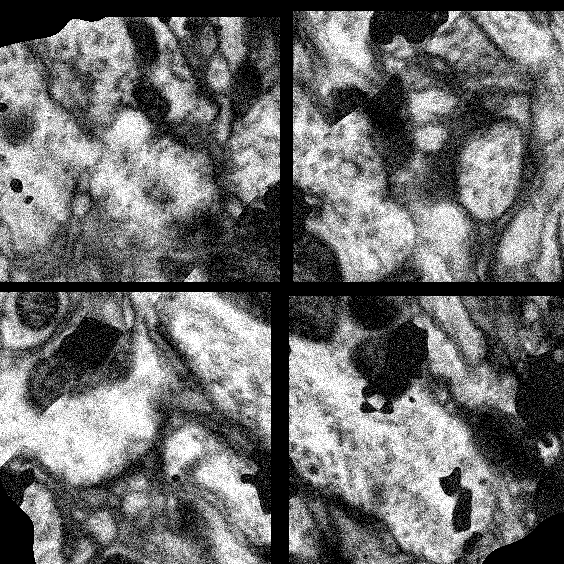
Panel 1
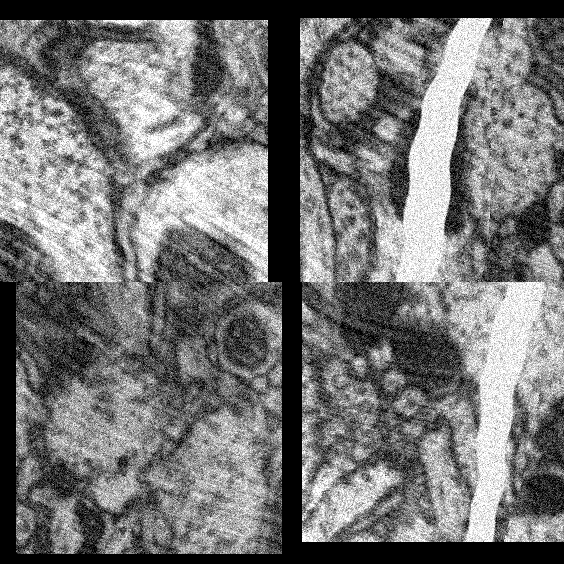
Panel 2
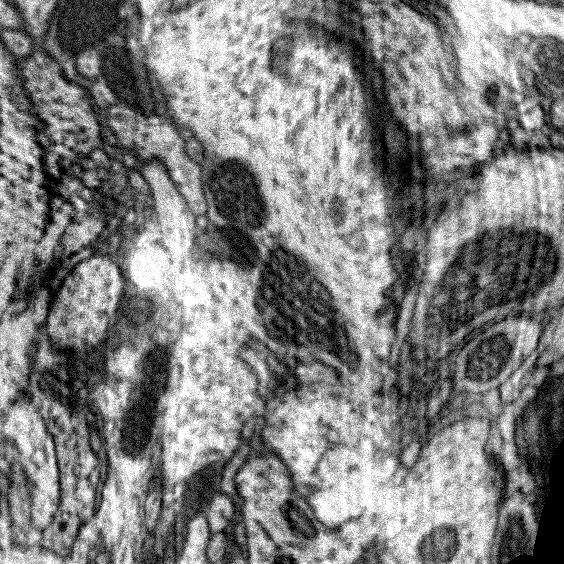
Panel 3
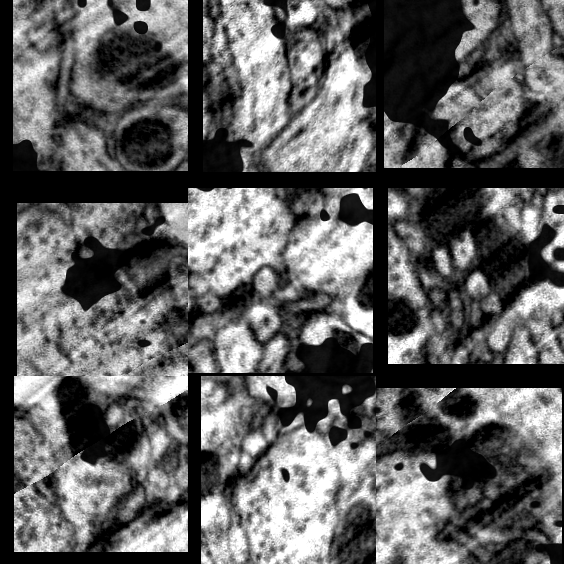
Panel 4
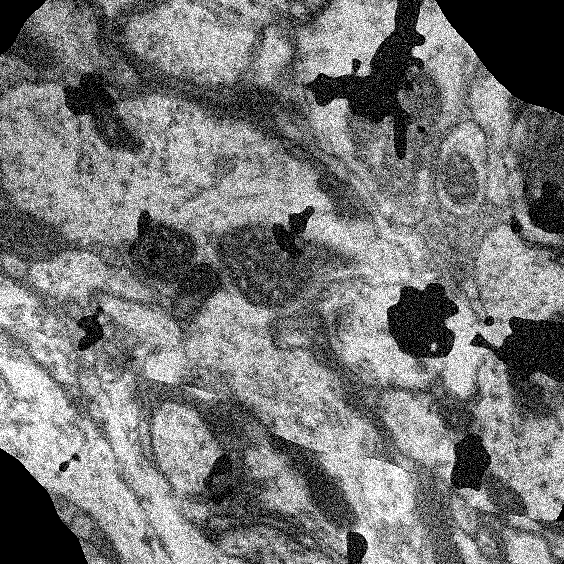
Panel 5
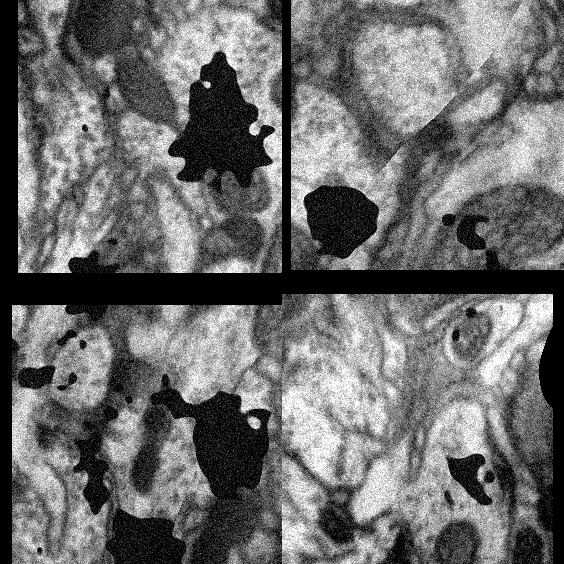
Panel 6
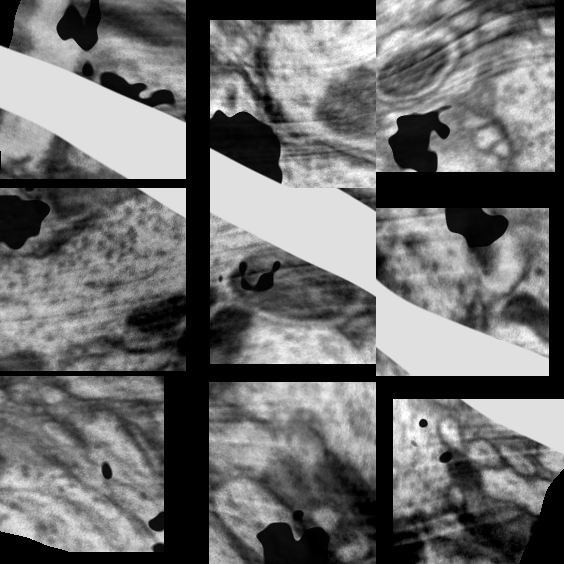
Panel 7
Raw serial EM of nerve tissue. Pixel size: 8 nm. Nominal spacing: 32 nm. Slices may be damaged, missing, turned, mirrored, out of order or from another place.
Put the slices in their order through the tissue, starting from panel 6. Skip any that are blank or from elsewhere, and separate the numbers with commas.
6, 5, 3, 1, 2, 7, 4

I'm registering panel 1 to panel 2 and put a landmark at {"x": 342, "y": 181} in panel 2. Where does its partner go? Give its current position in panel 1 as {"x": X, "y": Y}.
{"x": 468, "y": 62}

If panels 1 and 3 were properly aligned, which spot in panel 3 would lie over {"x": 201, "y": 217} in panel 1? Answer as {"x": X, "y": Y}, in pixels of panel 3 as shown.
{"x": 299, "y": 391}

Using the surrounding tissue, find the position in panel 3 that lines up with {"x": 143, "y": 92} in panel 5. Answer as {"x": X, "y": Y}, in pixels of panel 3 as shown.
{"x": 332, "y": 41}

